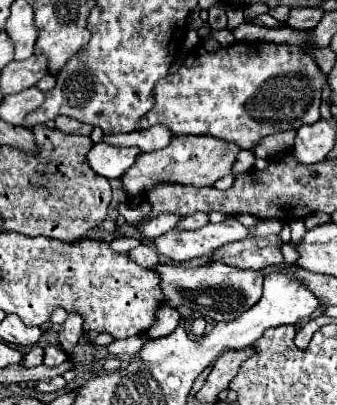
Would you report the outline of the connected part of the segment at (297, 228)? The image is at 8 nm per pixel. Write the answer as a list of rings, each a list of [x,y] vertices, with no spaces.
[[[292,219],[292,220],[295,221],[291,221],[288,223],[288,225],[291,228],[291,242],[293,244],[299,244],[307,229],[304,225],[303,219]]]

